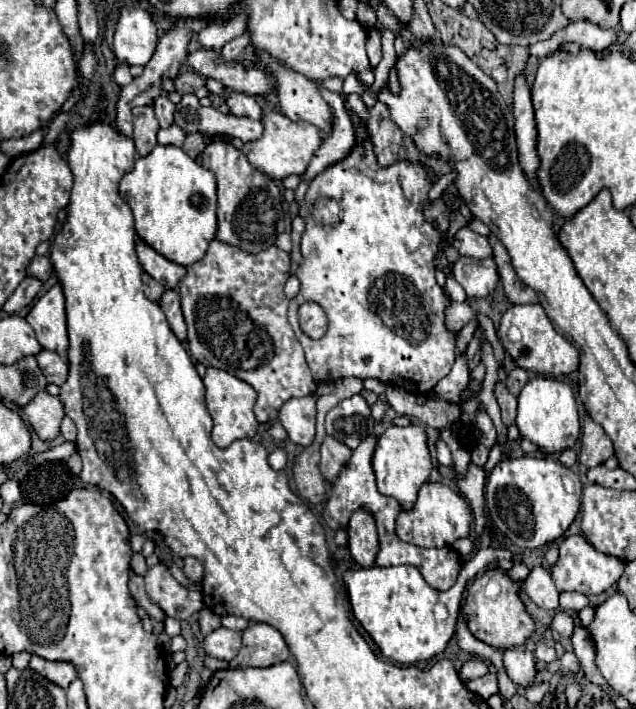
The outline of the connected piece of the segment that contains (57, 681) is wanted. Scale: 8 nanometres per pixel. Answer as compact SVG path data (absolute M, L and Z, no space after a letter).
M38 655L32 657L30 669L40 673L42 677L46 677L48 681L52 681L54 685L58 685L62 689L66 689L76 679L76 669L70 663L52 663L52 661L46 661Z

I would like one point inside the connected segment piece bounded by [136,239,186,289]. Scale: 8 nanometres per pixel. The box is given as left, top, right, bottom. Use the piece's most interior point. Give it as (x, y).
(169, 274)

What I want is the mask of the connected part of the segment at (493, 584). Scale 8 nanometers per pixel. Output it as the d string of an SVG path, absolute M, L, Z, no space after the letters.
M498 565L488 567L484 575L476 577L468 587L466 597L466 621L474 637L496 649L512 649L524 645L536 631L534 619L528 615L514 579Z

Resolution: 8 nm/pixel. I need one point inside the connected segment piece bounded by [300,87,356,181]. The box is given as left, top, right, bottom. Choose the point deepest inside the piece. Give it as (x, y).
(336, 145)

